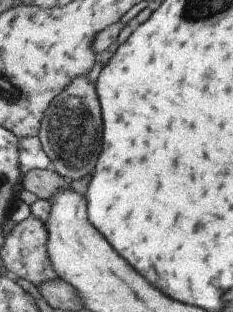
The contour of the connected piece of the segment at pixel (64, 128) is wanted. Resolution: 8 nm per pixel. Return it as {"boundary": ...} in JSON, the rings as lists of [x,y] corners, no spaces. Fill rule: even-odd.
{"boundary":[[[77,76],[69,80],[67,88],[55,96],[51,105],[45,110],[39,126],[39,139],[45,154],[51,160],[48,169],[68,182],[81,180],[83,176],[91,174],[95,170],[99,148],[101,148],[101,108],[95,94],[96,84],[89,84],[88,76]],[[99,116],[99,126],[95,124],[95,118]]]}

